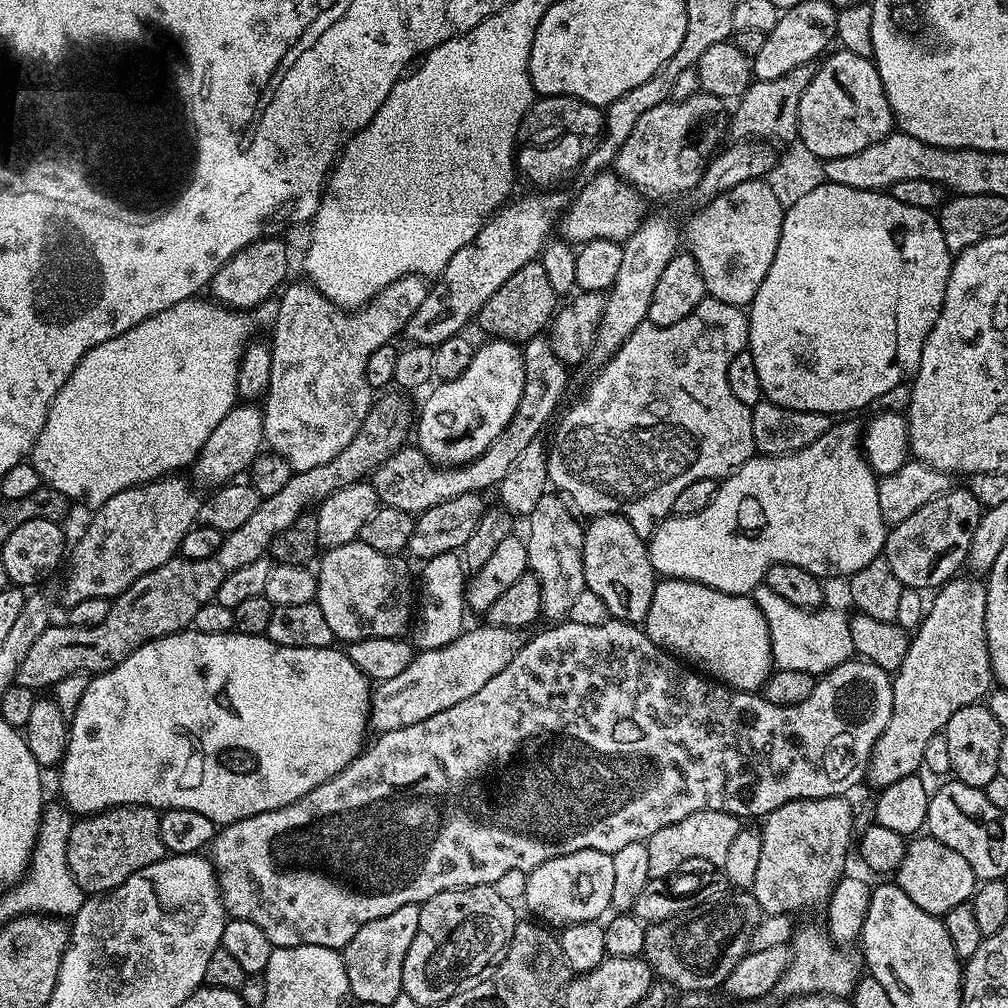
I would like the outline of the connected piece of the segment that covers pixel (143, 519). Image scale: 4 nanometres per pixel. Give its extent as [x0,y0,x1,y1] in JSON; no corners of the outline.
[60,474,201,606]

